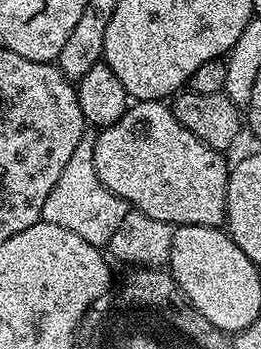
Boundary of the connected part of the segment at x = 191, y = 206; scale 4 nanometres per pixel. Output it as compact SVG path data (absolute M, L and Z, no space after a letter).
M156 99L134 102L115 125L100 128L94 138L94 165L99 181L111 193L125 199L132 210L172 225L221 227L225 223L227 181L231 170L225 158L222 152L203 145L195 133L183 129L168 102Z

